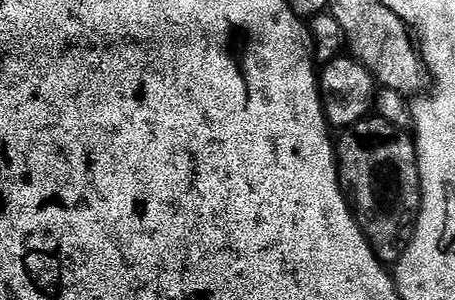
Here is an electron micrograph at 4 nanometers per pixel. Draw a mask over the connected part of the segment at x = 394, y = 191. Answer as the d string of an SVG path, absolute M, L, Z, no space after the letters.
M366 117L355 125L344 128L335 143L337 169L341 176L342 188L347 192L349 206L365 234L365 240L377 254L378 259L386 265L396 265L403 257L409 242L413 240L413 229L421 213L421 178L417 168L417 146L406 132L386 119Z

